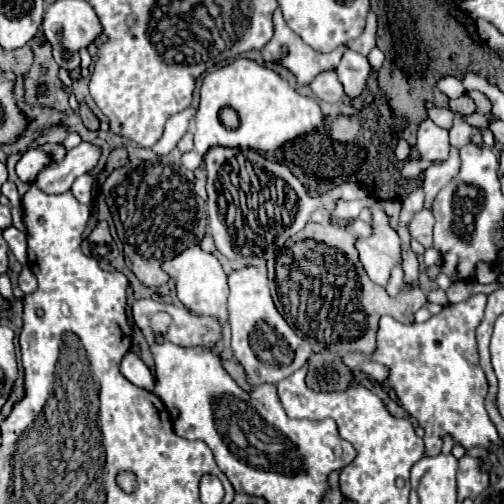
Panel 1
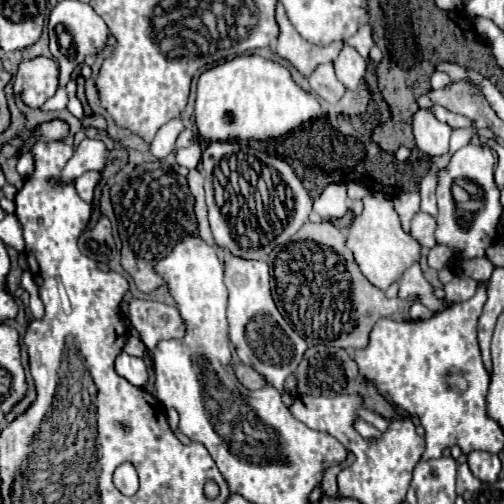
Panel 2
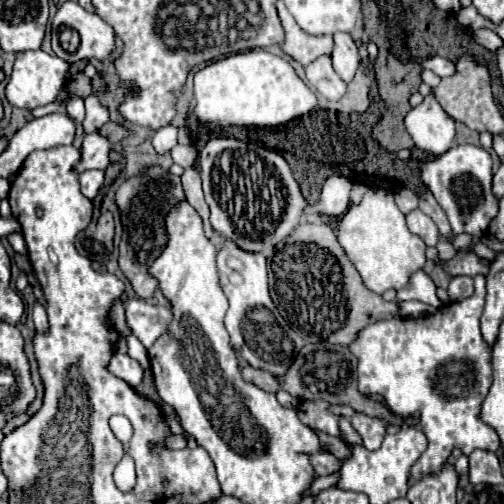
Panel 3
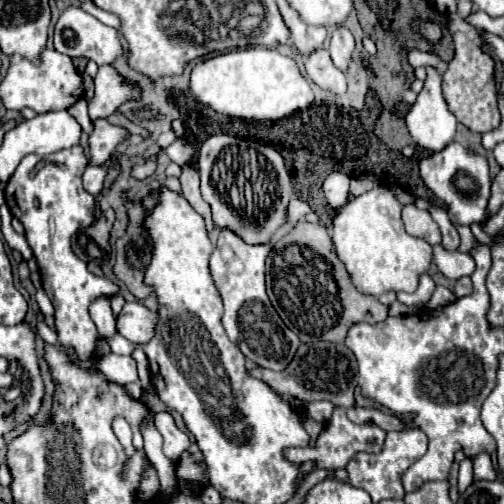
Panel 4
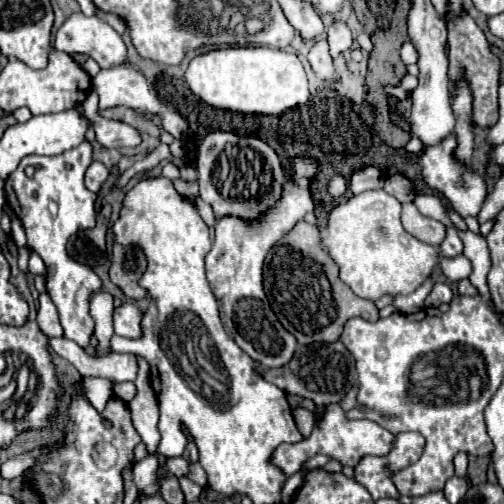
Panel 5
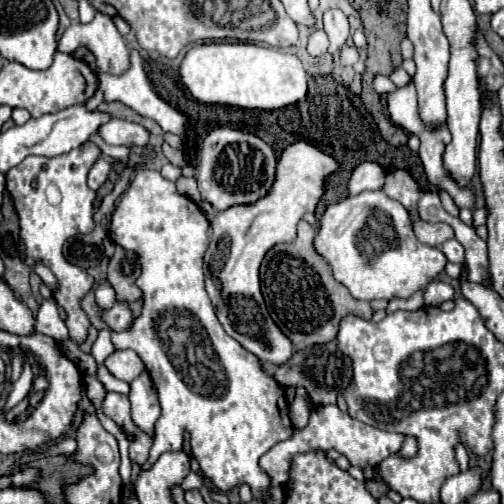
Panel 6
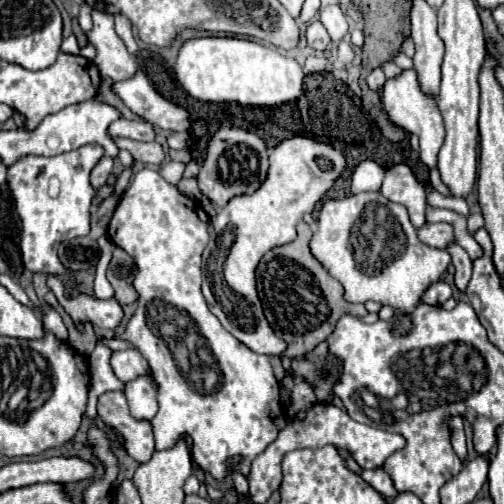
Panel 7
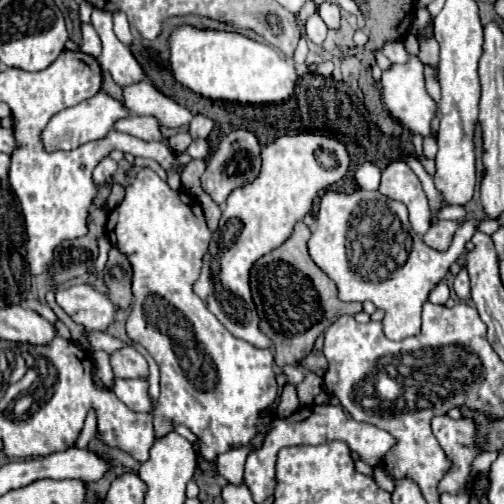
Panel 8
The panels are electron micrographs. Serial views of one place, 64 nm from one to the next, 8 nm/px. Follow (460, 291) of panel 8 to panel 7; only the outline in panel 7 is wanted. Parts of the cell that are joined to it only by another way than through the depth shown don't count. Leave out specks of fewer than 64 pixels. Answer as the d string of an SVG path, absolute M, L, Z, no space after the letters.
M456 242L448 244L446 252L450 254L452 264L454 264L454 268L456 268L454 282L456 282L458 290L462 290L462 292L464 292L464 290L466 290L466 284L468 284L468 280L470 280L470 276L472 276L472 262L470 262L470 258L468 258L466 250L464 250L462 246L458 246Z

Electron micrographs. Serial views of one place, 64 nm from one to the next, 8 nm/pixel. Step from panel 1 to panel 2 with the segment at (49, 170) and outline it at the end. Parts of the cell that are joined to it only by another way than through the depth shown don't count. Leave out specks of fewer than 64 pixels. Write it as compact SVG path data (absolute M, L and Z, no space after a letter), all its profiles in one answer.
M84 138L74 150L68 164L62 168L60 182L70 184L88 170L102 170L106 164L106 146L100 140Z

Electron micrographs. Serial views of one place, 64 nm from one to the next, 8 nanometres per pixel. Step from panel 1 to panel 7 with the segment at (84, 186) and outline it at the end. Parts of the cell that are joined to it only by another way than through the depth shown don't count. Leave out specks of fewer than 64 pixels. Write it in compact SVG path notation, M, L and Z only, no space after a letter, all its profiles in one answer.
M102 156L100 162L94 166L94 170L92 170L92 174L90 174L90 184L92 184L94 190L98 190L100 186L106 184L108 174L112 172L112 164L114 164L114 160L112 160L110 156Z

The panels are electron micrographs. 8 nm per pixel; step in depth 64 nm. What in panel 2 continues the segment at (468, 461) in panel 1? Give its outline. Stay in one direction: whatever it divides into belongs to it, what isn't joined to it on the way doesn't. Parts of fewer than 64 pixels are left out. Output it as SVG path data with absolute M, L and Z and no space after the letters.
M462 462L462 464L458 466L458 494L464 494L466 490L468 490L468 492L476 492L476 490L480 490L480 486L482 486L482 480L478 480L478 478L470 472L468 462Z

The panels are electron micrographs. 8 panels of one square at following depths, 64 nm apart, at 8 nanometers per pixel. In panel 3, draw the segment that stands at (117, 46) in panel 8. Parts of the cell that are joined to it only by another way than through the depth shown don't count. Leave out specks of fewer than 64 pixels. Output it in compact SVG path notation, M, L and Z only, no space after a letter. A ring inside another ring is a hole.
M64 2L52 20L52 50L68 64L84 58L96 58L102 62L114 50L114 30L98 14L84 10L78 2ZM64 26L74 28L80 34L80 46L76 54L66 54L60 48L58 36L60 28Z

